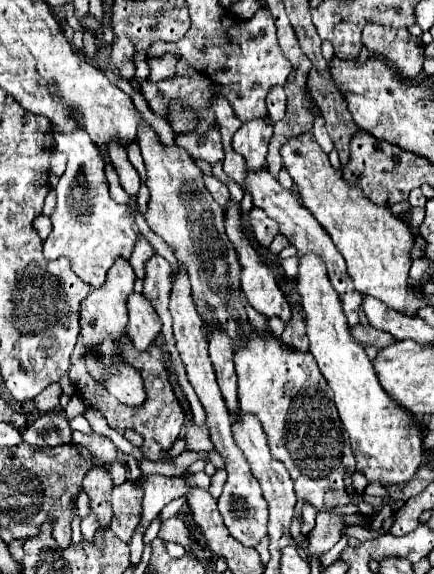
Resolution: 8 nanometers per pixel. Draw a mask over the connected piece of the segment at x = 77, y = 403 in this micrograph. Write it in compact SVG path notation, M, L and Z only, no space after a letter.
M73 393L71 395L71 401L67 403L67 413L65 413L65 417L67 419L73 419L73 417L77 417L77 415L85 415L85 411L87 411L87 407L85 407L85 403L83 403L83 399L77 395L77 393Z

